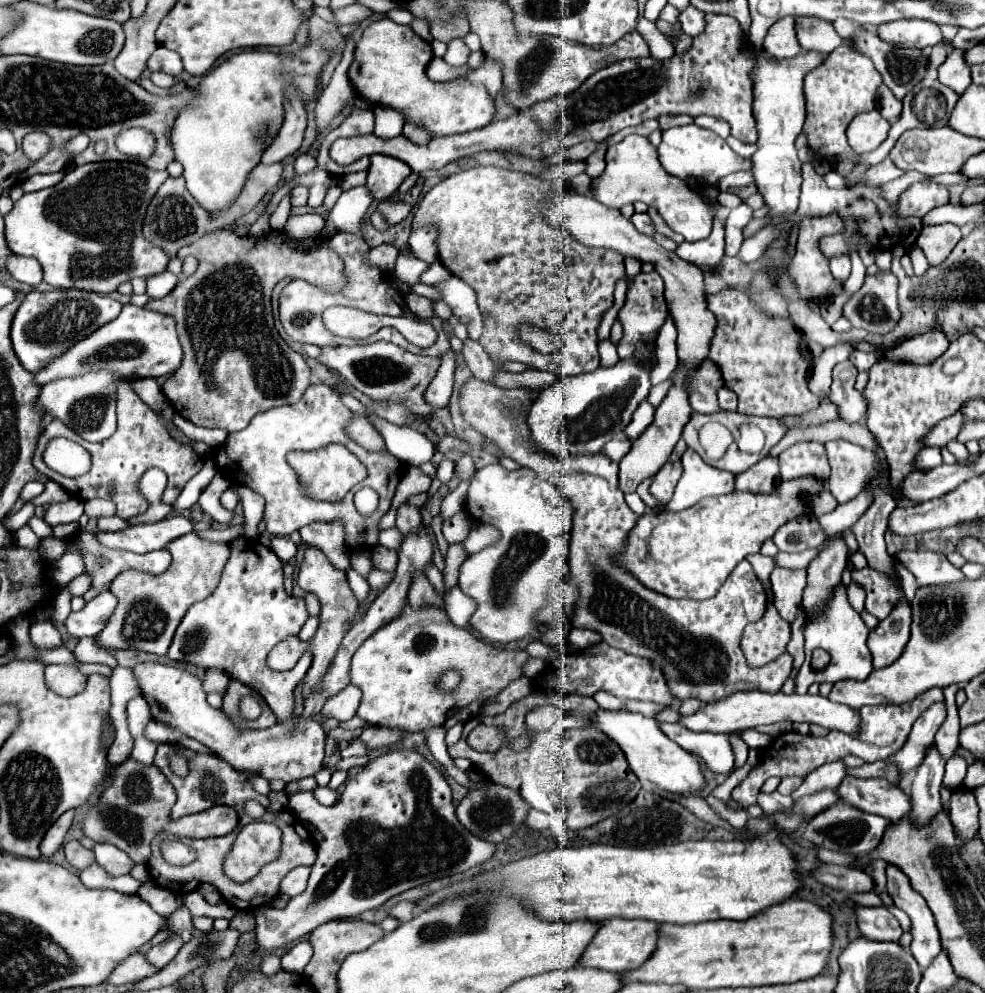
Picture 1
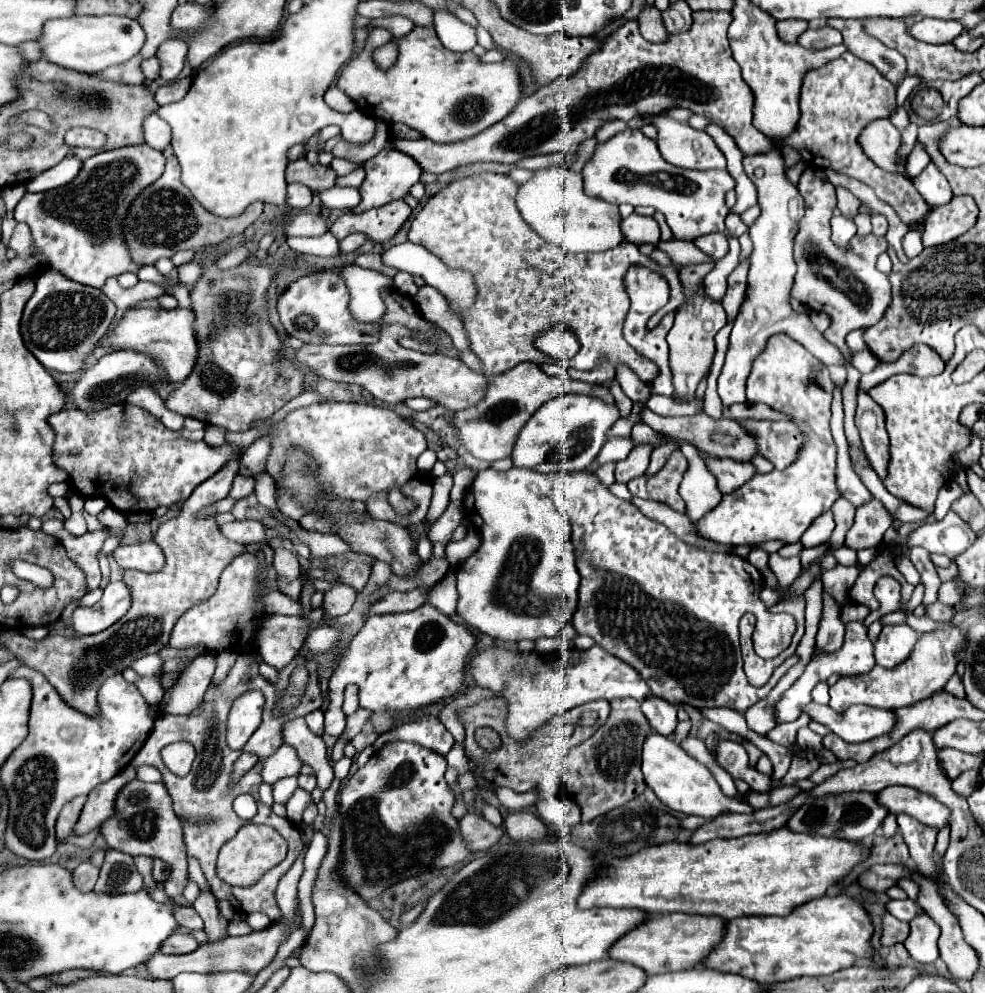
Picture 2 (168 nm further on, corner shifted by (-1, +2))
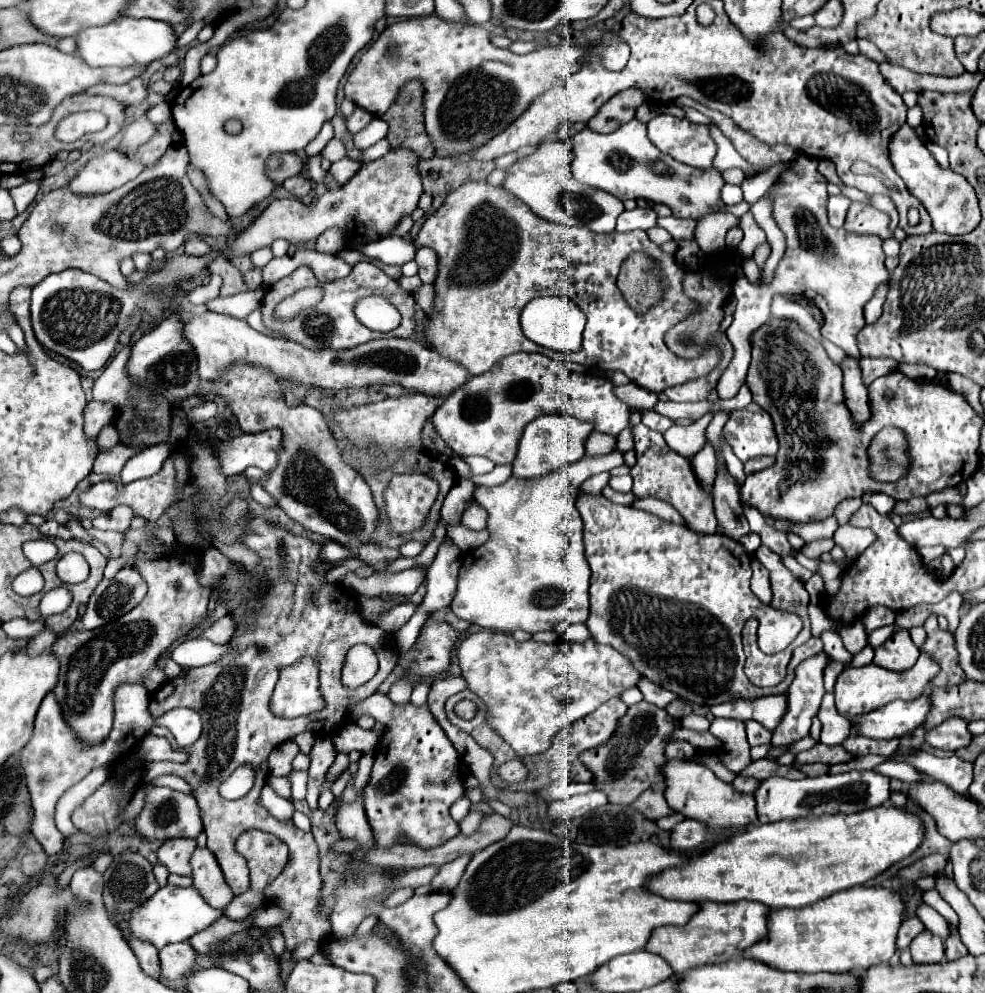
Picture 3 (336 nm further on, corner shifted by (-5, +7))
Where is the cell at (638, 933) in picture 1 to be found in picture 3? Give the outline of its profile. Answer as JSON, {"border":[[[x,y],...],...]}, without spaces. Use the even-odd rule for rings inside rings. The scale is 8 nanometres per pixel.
{"border":[[[707,901],[699,905],[699,911],[689,919],[687,925],[681,925],[681,927],[665,925],[665,927],[653,929],[643,949],[669,961],[675,973],[681,973],[685,969],[705,965],[705,963],[727,961],[733,955],[741,955],[741,951],[745,951],[749,945],[765,937],[767,913],[769,913],[769,907],[757,905],[755,901],[739,901],[739,903],[709,903]]]}

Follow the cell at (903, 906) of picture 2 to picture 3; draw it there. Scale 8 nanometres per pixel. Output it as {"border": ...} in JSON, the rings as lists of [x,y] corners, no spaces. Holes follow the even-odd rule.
{"border":[[[919,903],[919,907],[917,907],[917,911],[915,911],[915,915],[923,921],[923,925],[925,927],[929,927],[929,931],[933,931],[933,933],[937,933],[939,937],[947,937],[947,921],[933,909],[933,907],[929,907],[927,903]]]}

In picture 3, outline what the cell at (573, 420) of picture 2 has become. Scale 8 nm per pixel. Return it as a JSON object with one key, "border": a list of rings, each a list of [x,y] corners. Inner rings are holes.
{"border":[[[551,413],[551,415],[537,417],[523,431],[523,437],[521,437],[519,449],[517,449],[517,457],[513,461],[513,475],[521,477],[521,479],[529,479],[535,475],[539,477],[549,471],[555,471],[567,463],[579,461],[585,455],[585,441],[591,435],[591,431],[593,431],[591,421],[579,421],[565,413]]]}

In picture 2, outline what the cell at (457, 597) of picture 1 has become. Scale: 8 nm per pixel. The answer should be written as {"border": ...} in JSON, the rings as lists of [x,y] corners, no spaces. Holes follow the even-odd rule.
{"border":[[[447,572],[447,576],[437,582],[429,596],[427,596],[427,604],[431,604],[433,608],[439,608],[445,616],[451,616],[455,612],[455,606],[457,606],[457,590],[455,590],[455,572]]]}

